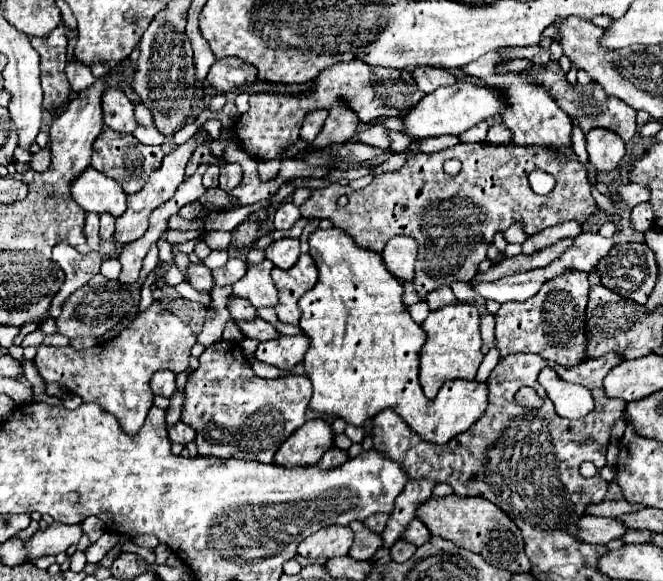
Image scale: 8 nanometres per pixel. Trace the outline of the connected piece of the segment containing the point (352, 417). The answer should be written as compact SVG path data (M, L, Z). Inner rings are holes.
M338 228L316 230L310 236L310 256L316 260L320 278L298 302L302 310L300 328L310 340L310 348L304 356L304 370L314 384L310 408L314 412L342 418L358 428L366 428L378 412L396 408L394 412L420 438L432 444L446 444L454 436L466 432L488 406L488 386L486 382L478 383L476 380L448 381L441 388L441 398L430 400L424 396L418 382L418 358L420 348L426 342L426 332L410 318L408 308L402 304L402 284L398 278L388 274L382 256L358 248L354 240Z

